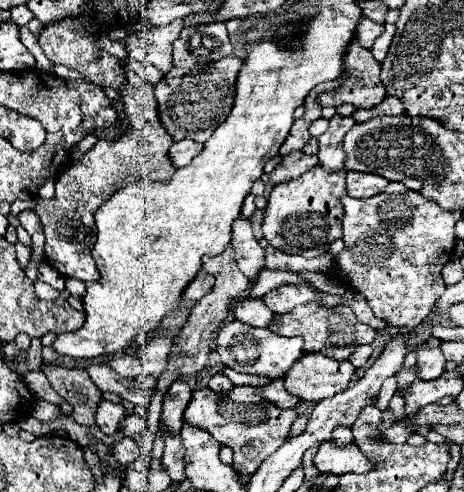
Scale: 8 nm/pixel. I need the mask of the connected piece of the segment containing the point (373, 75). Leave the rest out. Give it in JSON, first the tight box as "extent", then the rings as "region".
{"extent":[317,38,385,108],"region":[[[353,38],[347,46],[345,58],[343,58],[343,72],[347,74],[345,82],[329,92],[317,94],[319,106],[341,106],[345,102],[353,104],[355,108],[373,108],[377,106],[385,96],[385,88],[379,80],[379,62],[371,56],[369,50],[363,50],[357,44],[357,38]]]}

